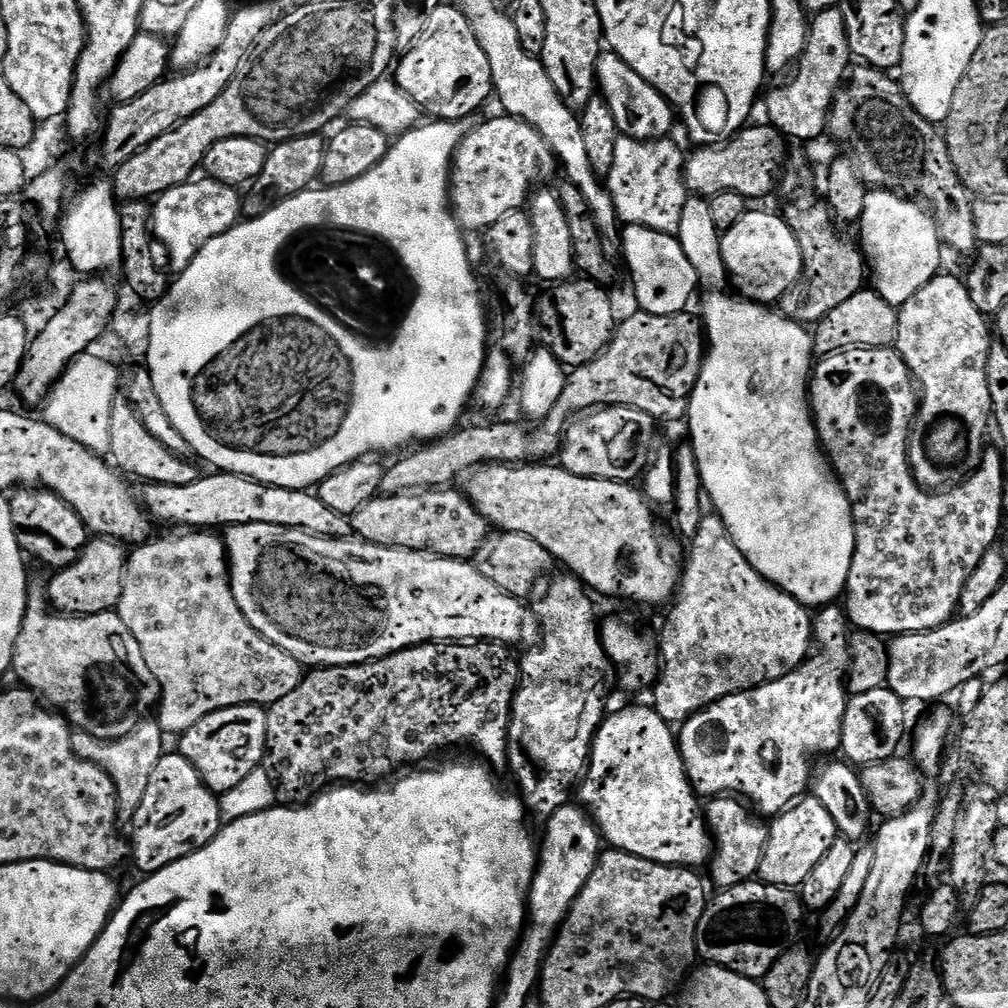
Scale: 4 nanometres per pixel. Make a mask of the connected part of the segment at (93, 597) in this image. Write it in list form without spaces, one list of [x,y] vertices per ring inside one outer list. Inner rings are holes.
[[[96,536],[89,539],[79,560],[69,568],[61,568],[49,584],[46,584],[49,603],[53,609],[63,610],[69,616],[89,616],[102,614],[120,607],[124,575],[128,565],[128,552],[125,545],[109,536]]]

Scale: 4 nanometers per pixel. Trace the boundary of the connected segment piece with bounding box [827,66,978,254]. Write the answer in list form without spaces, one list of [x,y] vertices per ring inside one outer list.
[[[871,66],[856,67],[849,67],[840,91],[836,93],[832,110],[828,113],[827,135],[833,136],[838,143],[845,144],[852,151],[849,152],[851,159],[855,160],[865,185],[876,190],[898,192],[909,198],[923,198],[930,205],[932,215],[936,217],[936,228],[940,232],[941,241],[947,247],[949,244],[956,252],[975,253],[978,241],[972,209],[974,196],[964,187],[954,170],[948,153],[948,143],[945,142],[941,129],[925,113],[911,105],[901,85],[895,79],[892,81],[892,76],[887,71]]]

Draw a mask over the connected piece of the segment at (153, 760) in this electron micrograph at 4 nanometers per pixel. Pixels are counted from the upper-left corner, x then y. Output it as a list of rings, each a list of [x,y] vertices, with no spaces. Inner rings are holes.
[[[152,718],[145,720],[143,724],[120,740],[99,740],[96,736],[91,736],[89,732],[79,730],[72,733],[72,745],[78,758],[94,762],[110,774],[116,786],[116,797],[120,802],[120,815],[124,818],[135,816],[138,806],[142,806],[146,786],[150,786],[150,774],[154,774],[158,762],[166,755],[164,740],[166,740],[166,733]]]

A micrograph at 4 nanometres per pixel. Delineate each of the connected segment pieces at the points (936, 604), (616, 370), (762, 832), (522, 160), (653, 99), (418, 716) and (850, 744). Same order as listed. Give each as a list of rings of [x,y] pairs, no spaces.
[[[851,348],[845,352],[836,352],[833,356],[823,357],[815,365],[810,381],[810,403],[812,415],[816,422],[818,443],[824,449],[835,473],[840,478],[840,485],[852,503],[852,517],[856,527],[856,549],[854,558],[850,562],[848,587],[842,604],[848,614],[851,627],[862,632],[873,632],[881,638],[891,637],[893,634],[905,632],[925,632],[941,628],[957,615],[962,590],[966,590],[966,582],[970,582],[970,574],[974,574],[976,567],[988,552],[993,551],[996,535],[1000,532],[1000,523],[1004,520],[1004,460],[992,450],[985,451],[984,461],[976,467],[976,471],[961,484],[947,490],[929,490],[916,480],[912,472],[912,463],[908,460],[908,443],[912,434],[912,421],[916,419],[918,407],[918,385],[912,377],[904,359],[890,348]]]
[[[636,310],[636,311],[633,311],[633,312],[634,312],[634,314],[633,314],[633,316],[628,316],[628,317],[626,317],[626,318],[625,318],[625,320],[624,320],[624,317],[623,317],[623,319],[621,319],[621,320],[620,320],[620,321],[619,321],[619,323],[617,323],[617,326],[616,326],[616,332],[615,332],[615,333],[614,333],[614,334],[613,334],[613,336],[612,336],[612,340],[611,340],[611,341],[610,341],[610,342],[609,342],[609,343],[608,343],[608,344],[607,344],[607,345],[606,345],[606,346],[605,346],[605,347],[604,347],[604,348],[603,348],[603,350],[602,350],[602,351],[600,351],[600,353],[599,353],[599,354],[598,354],[598,358],[594,358],[594,359],[593,359],[593,360],[591,360],[591,361],[590,361],[590,362],[586,362],[586,363],[585,363],[585,364],[583,364],[583,366],[582,366],[582,367],[580,367],[580,368],[574,368],[574,369],[571,369],[571,371],[569,371],[569,372],[568,372],[568,381],[567,381],[567,382],[566,382],[566,390],[565,390],[565,391],[564,391],[564,393],[563,393],[563,394],[562,394],[562,398],[558,398],[558,402],[557,402],[557,403],[556,403],[556,405],[555,405],[555,406],[554,406],[554,410],[550,410],[550,414],[546,414],[546,418],[545,418],[545,419],[544,419],[544,420],[541,420],[541,421],[539,421],[539,423],[537,423],[537,424],[536,424],[536,425],[535,425],[535,427],[533,427],[533,428],[536,428],[536,429],[534,429],[534,430],[533,430],[533,432],[531,432],[531,430],[530,430],[530,429],[528,429],[528,428],[523,428],[523,426],[524,426],[524,427],[528,427],[528,426],[525,426],[525,425],[524,425],[524,424],[523,424],[523,423],[520,423],[520,424],[521,424],[521,425],[520,425],[520,424],[480,424],[480,425],[478,425],[478,426],[477,426],[477,428],[464,428],[464,427],[461,427],[461,428],[460,428],[460,429],[459,429],[459,430],[453,430],[453,431],[451,431],[451,432],[449,432],[449,433],[448,433],[448,435],[447,435],[447,436],[444,436],[444,437],[441,437],[441,438],[440,438],[440,439],[438,439],[438,440],[436,440],[436,441],[433,441],[433,442],[430,442],[430,443],[427,443],[427,444],[426,444],[426,445],[425,445],[425,446],[424,446],[424,447],[421,447],[421,448],[424,448],[424,449],[422,449],[422,450],[421,450],[421,452],[412,452],[412,451],[409,451],[409,452],[408,452],[408,453],[407,453],[407,454],[404,454],[404,455],[408,455],[408,454],[409,454],[409,456],[404,456],[404,457],[402,457],[402,458],[401,458],[401,460],[400,460],[400,461],[398,461],[398,462],[397,462],[397,464],[392,464],[392,465],[390,465],[390,466],[389,466],[389,464],[388,464],[388,465],[387,465],[387,467],[385,467],[385,468],[384,468],[384,473],[383,473],[383,474],[382,474],[382,482],[381,482],[381,486],[380,486],[380,492],[381,492],[381,493],[383,493],[383,495],[385,495],[385,496],[401,496],[401,494],[403,494],[403,492],[418,492],[418,491],[421,491],[421,490],[427,490],[427,489],[429,489],[429,488],[448,488],[448,487],[449,487],[449,486],[452,486],[452,485],[455,485],[455,484],[452,484],[452,483],[454,483],[454,482],[455,482],[455,480],[456,480],[456,479],[458,479],[458,478],[459,478],[459,476],[460,476],[460,475],[461,475],[461,476],[460,476],[460,479],[461,479],[461,477],[463,477],[463,476],[464,476],[464,475],[465,475],[465,474],[467,474],[467,473],[469,473],[469,472],[471,472],[471,471],[472,471],[472,469],[474,469],[474,468],[480,468],[480,467],[481,467],[481,466],[483,466],[483,465],[484,465],[484,464],[514,464],[514,465],[517,465],[517,464],[522,464],[522,463],[525,463],[525,462],[548,462],[548,461],[551,461],[551,460],[552,460],[552,459],[553,459],[553,457],[555,457],[555,456],[556,456],[556,455],[557,455],[557,453],[559,453],[559,450],[560,450],[560,448],[561,448],[561,446],[563,446],[563,445],[564,445],[564,434],[565,434],[565,432],[567,432],[567,430],[568,430],[568,425],[569,425],[569,423],[570,423],[570,421],[571,421],[571,420],[572,420],[572,419],[573,419],[573,418],[576,418],[576,417],[579,417],[579,416],[580,416],[580,415],[581,415],[581,414],[587,414],[587,413],[589,413],[589,412],[591,412],[591,411],[593,411],[593,410],[595,410],[595,409],[598,409],[598,408],[613,408],[613,407],[614,407],[614,406],[626,406],[626,407],[627,407],[627,408],[633,408],[633,409],[634,409],[634,410],[642,410],[642,414],[650,414],[650,415],[651,415],[651,416],[652,416],[652,417],[654,417],[654,419],[656,419],[656,421],[657,421],[657,422],[664,422],[664,420],[680,420],[680,421],[683,421],[683,420],[684,420],[684,419],[685,419],[685,417],[687,417],[687,414],[688,414],[688,403],[689,403],[689,402],[690,402],[690,398],[691,398],[691,397],[692,397],[692,391],[693,391],[693,390],[694,390],[694,386],[695,386],[695,385],[696,385],[696,383],[697,383],[697,382],[698,382],[698,374],[699,374],[699,373],[700,373],[700,371],[701,371],[701,370],[702,370],[702,366],[703,366],[703,365],[704,365],[704,353],[705,353],[705,351],[706,351],[706,333],[705,333],[705,330],[704,330],[704,326],[703,326],[703,323],[701,323],[701,321],[700,321],[700,320],[699,320],[699,319],[697,319],[697,317],[696,317],[696,320],[695,320],[695,318],[694,318],[694,317],[692,317],[692,316],[691,316],[691,314],[690,314],[690,313],[691,313],[691,311],[688,311],[688,310],[685,310],[685,311],[682,311],[682,312],[679,312],[679,313],[678,313],[678,314],[666,314],[666,315],[665,315],[665,316],[659,316],[659,315],[658,315],[658,314],[650,314],[650,313],[649,313],[649,312],[641,312],[641,311],[639,311],[639,310]]]
[[[732,794],[711,797],[707,801],[702,815],[711,831],[714,841],[710,869],[712,868],[712,880],[717,884],[715,887],[723,890],[757,879],[760,875],[760,867],[762,866],[762,854],[766,854],[769,825],[763,819],[753,815]]]
[[[507,114],[499,115],[485,124],[477,123],[451,161],[450,207],[456,223],[468,234],[483,233],[510,210],[523,209],[530,196],[528,187],[558,172],[556,155],[534,126]]]
[[[611,50],[601,51],[596,63],[596,82],[599,95],[610,106],[610,114],[614,114],[614,122],[618,122],[618,130],[622,136],[630,136],[635,140],[656,140],[669,135],[674,124],[674,113],[662,94],[650,86],[622,58],[618,58]]]
[[[433,642],[431,644],[419,644],[413,648],[407,648],[401,652],[392,652],[380,660],[368,660],[365,664],[347,664],[341,668],[317,667],[303,677],[298,687],[290,690],[286,698],[282,698],[277,704],[268,708],[268,741],[264,751],[262,767],[266,774],[270,774],[270,782],[276,791],[277,801],[284,806],[296,806],[301,802],[308,802],[317,794],[325,791],[329,786],[337,782],[343,782],[348,786],[376,786],[387,781],[393,774],[399,773],[403,764],[416,766],[419,760],[435,754],[439,748],[452,748],[455,744],[464,744],[469,740],[476,744],[483,759],[493,769],[502,770],[508,768],[508,728],[512,725],[512,704],[517,698],[518,689],[522,684],[520,665],[517,657],[512,657],[507,647],[491,642]]]
[[[886,686],[870,690],[869,693],[851,695],[840,735],[840,750],[845,754],[843,757],[856,766],[867,766],[895,757],[906,732],[905,708],[905,701]]]

